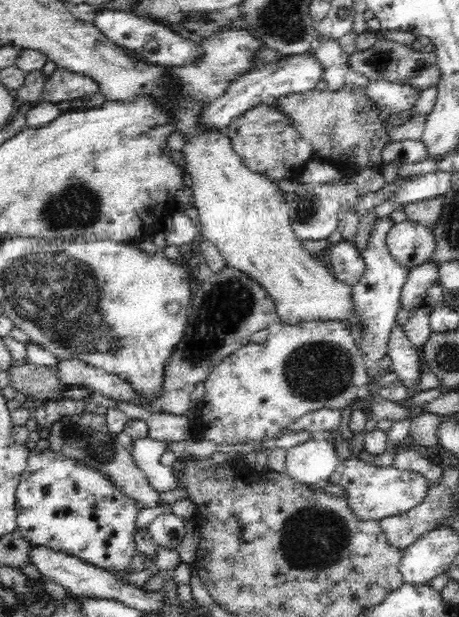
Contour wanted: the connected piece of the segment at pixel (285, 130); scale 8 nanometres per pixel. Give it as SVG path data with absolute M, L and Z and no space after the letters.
M268 100L258 103L227 126L225 133L230 137L231 145L243 163L257 174L271 182L292 181L301 176L307 162L315 158L312 145L300 136L292 126L292 119L272 107Z

